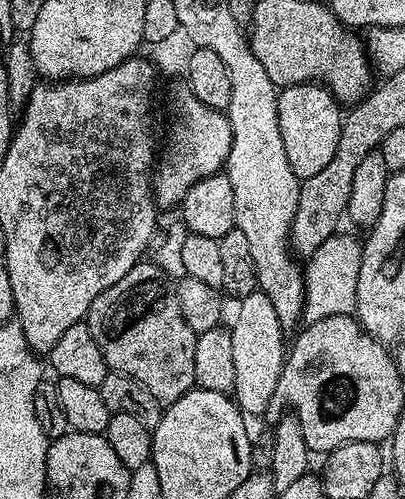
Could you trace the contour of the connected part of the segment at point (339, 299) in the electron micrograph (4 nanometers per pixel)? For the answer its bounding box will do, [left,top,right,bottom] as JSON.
[303,233,362,323]

